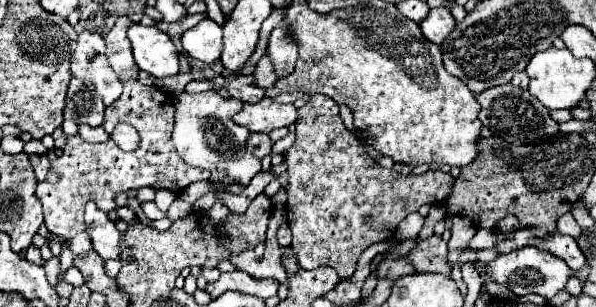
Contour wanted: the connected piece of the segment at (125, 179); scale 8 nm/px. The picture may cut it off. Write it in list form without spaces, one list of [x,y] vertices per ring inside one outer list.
[[[120,16],[114,24],[114,28],[104,36],[106,40],[106,58],[116,70],[118,78],[124,84],[122,96],[106,108],[104,126],[110,134],[118,122],[132,124],[140,134],[140,144],[134,152],[122,152],[114,140],[108,140],[104,144],[88,144],[80,136],[68,136],[64,154],[52,162],[52,170],[60,174],[60,180],[56,184],[38,182],[36,196],[40,198],[44,206],[44,224],[48,226],[50,234],[70,240],[74,234],[84,232],[84,206],[86,202],[94,202],[102,212],[116,210],[114,198],[120,192],[128,190],[140,190],[144,186],[154,190],[170,190],[174,194],[180,194],[184,188],[198,180],[208,180],[208,172],[188,166],[178,154],[172,144],[172,128],[174,128],[174,98],[164,94],[156,86],[142,86],[138,82],[138,68],[132,56],[130,40],[126,36],[126,30],[130,28],[130,18]]]

